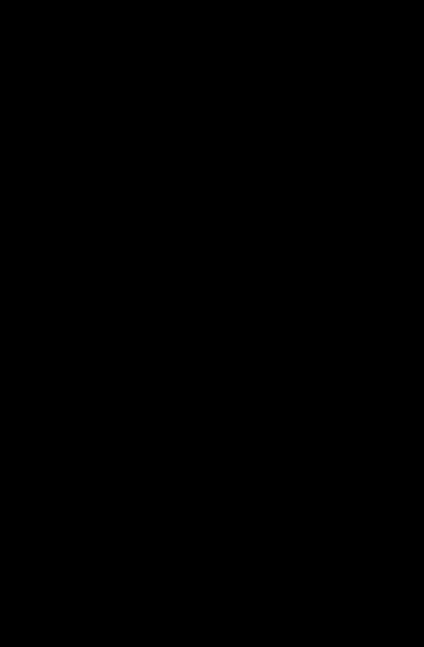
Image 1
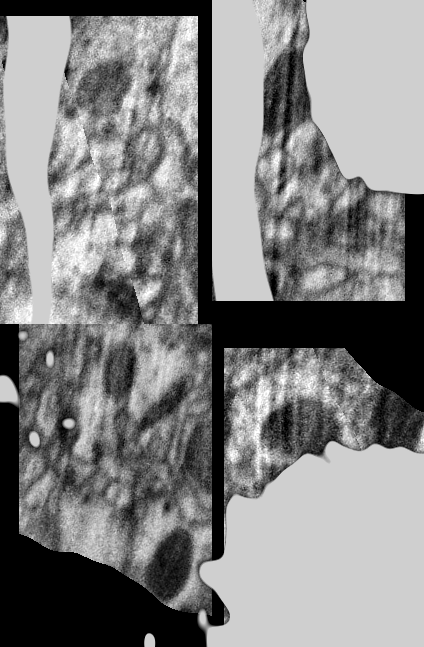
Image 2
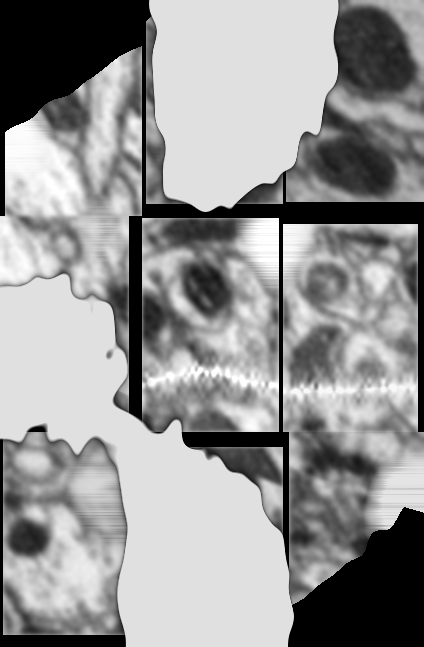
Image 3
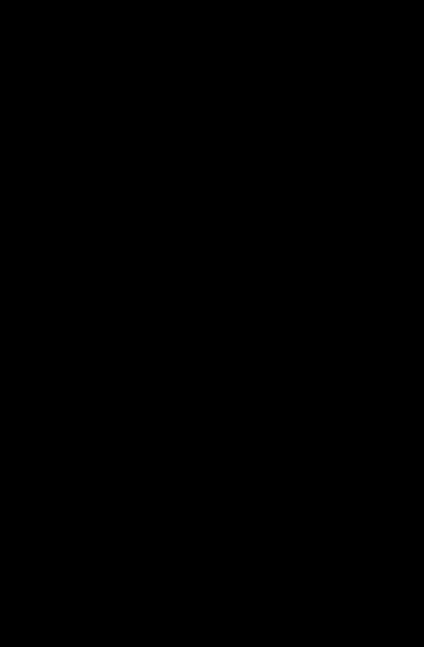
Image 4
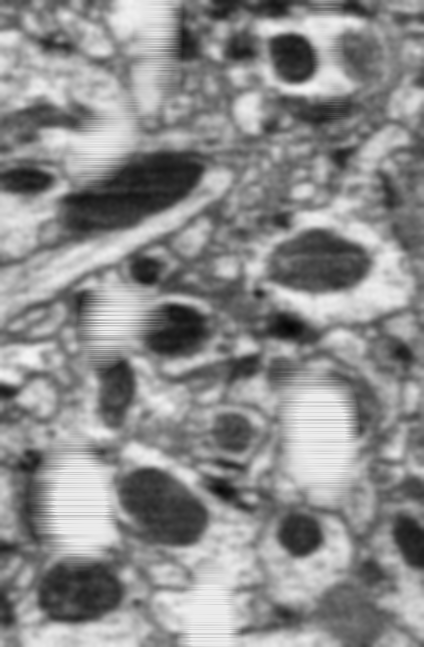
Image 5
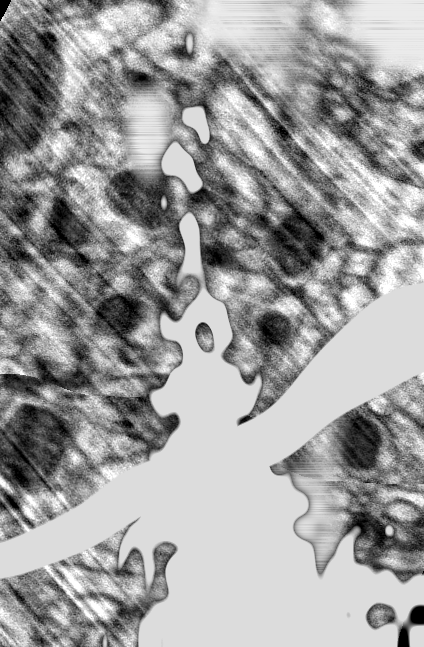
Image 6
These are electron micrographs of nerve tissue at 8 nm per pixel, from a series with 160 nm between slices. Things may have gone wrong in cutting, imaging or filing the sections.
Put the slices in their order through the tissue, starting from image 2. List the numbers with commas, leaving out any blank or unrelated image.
2, 5, 3, 6

